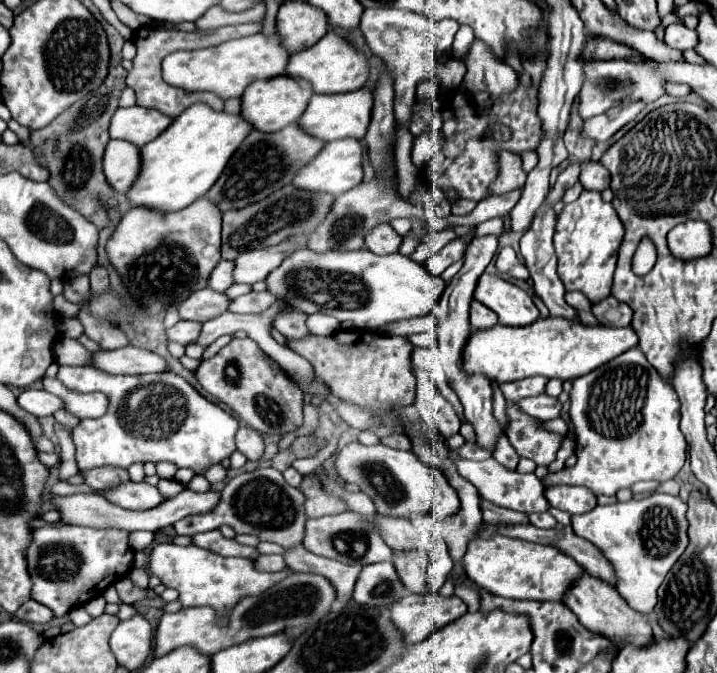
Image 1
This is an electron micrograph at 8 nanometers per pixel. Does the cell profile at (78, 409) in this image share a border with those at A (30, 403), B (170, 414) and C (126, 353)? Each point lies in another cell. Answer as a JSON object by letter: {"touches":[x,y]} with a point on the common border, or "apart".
{"A":{"touches":[55,395]},"B":{"touches":[86,392]},"C":"apart"}

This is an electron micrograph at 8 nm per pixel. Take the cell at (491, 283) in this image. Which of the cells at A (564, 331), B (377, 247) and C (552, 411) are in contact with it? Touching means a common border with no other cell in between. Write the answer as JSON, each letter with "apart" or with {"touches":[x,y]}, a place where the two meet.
{"A":{"touches":[518,326]},"B":"apart","C":"apart"}

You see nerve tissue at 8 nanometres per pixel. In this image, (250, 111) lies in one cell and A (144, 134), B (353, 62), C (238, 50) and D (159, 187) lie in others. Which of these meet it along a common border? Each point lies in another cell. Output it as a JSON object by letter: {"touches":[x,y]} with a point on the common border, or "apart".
{"A":"apart","B":{"touches":[302,80]},"C":{"touches":[259,80]},"D":{"touches":[245,120]}}

